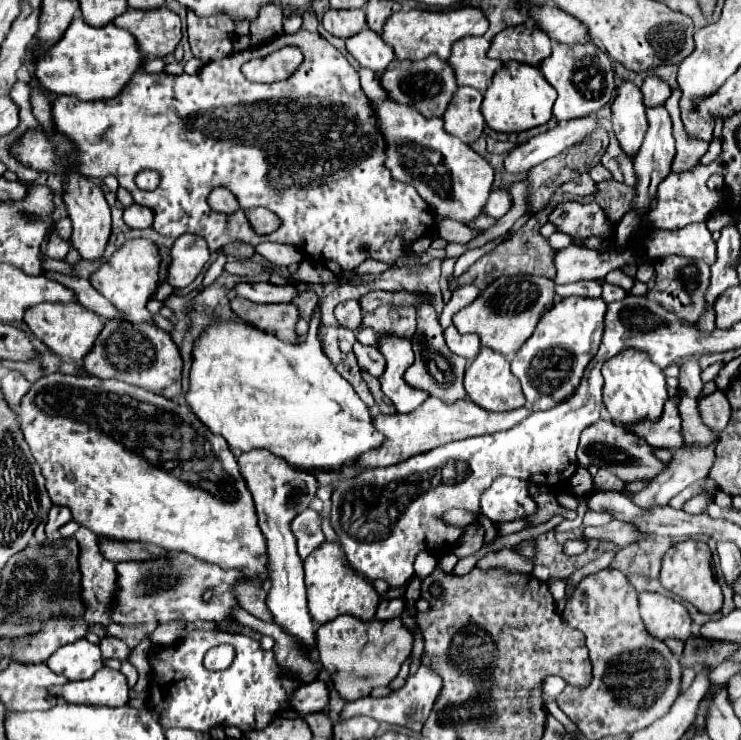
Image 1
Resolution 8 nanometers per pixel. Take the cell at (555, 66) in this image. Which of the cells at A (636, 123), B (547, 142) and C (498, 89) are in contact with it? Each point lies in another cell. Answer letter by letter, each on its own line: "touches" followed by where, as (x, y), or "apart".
A: touches (614, 91)
B: touches (577, 118)
C: touches (551, 87)

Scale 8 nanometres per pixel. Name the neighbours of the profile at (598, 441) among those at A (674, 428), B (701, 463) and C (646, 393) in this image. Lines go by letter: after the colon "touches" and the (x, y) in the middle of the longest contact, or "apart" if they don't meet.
A: touches (638, 435)
B: touches (657, 474)
C: touches (614, 421)

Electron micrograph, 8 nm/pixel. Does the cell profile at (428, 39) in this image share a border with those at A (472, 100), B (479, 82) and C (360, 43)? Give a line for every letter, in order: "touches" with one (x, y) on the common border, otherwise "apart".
A: apart
B: touches (460, 39)
C: touches (389, 45)

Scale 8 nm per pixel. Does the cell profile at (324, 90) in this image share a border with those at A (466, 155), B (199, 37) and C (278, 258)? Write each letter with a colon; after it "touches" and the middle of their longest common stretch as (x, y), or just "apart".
A: touches (389, 169)
B: touches (218, 59)
C: touches (283, 243)

